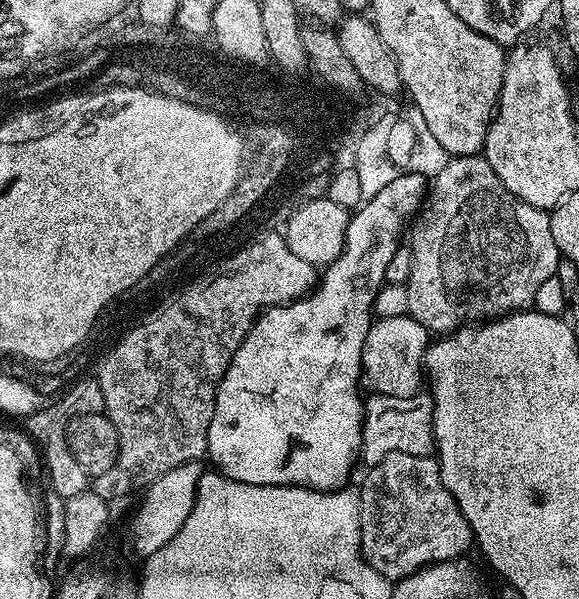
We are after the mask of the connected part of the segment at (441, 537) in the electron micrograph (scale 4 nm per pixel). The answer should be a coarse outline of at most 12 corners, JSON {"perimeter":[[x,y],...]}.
{"perimeter":[[390,452],[358,486],[360,550],[389,580],[467,555],[440,463]]}

